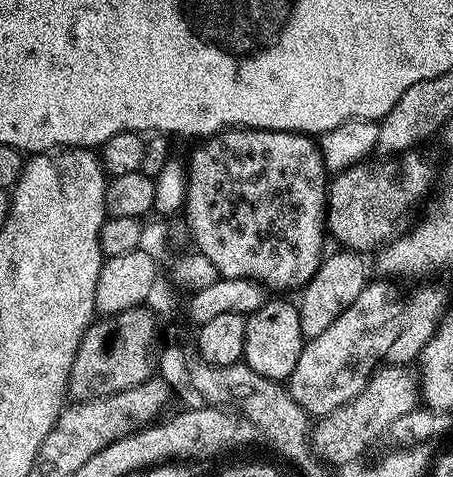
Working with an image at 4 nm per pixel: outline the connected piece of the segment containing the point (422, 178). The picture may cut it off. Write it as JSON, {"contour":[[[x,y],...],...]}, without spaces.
{"contour":[[[404,151],[398,155],[383,155],[380,158],[380,161],[359,161],[353,167],[334,174],[329,181],[325,210],[326,228],[330,236],[332,233],[343,244],[340,246],[344,250],[354,251],[360,255],[367,255],[370,249],[378,251],[407,233],[416,220],[414,217],[419,204],[430,195],[431,184],[435,181],[435,173],[431,170],[430,163],[419,154],[419,151]]]}

